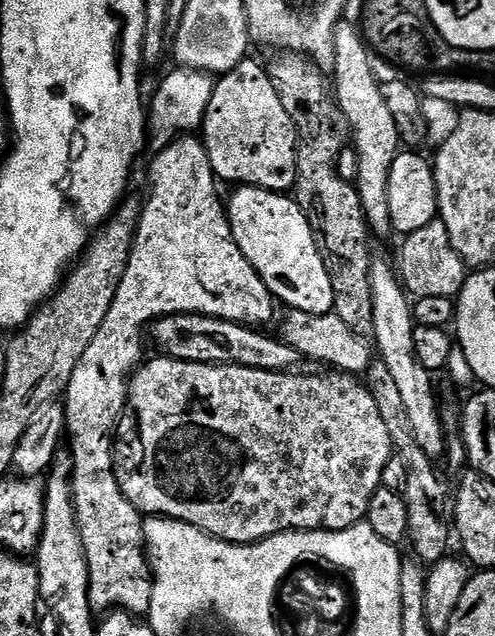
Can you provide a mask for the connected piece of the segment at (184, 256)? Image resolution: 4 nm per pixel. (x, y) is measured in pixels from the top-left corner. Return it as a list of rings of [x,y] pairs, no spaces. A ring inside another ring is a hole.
[[[180,135],[154,155],[156,157],[151,161],[151,198],[148,199],[147,203],[145,201],[142,204],[139,227],[135,230],[135,243],[131,248],[129,263],[125,267],[125,275],[117,287],[117,295],[113,297],[113,307],[109,307],[109,315],[105,315],[105,323],[101,323],[101,331],[97,331],[97,335],[93,335],[93,343],[89,343],[89,348],[85,351],[85,355],[81,355],[81,363],[77,363],[76,369],[73,370],[73,375],[67,384],[65,404],[63,405],[64,414],[67,417],[65,437],[68,442],[71,440],[71,454],[69,454],[69,460],[72,465],[71,494],[75,500],[75,514],[79,523],[79,534],[81,535],[81,543],[87,552],[87,566],[89,567],[89,603],[92,610],[99,615],[106,614],[108,611],[146,615],[153,599],[151,562],[147,560],[147,551],[143,540],[143,522],[145,517],[137,507],[133,507],[133,503],[129,503],[129,499],[125,499],[125,495],[121,491],[119,481],[115,478],[115,455],[113,452],[113,442],[117,437],[119,422],[127,409],[129,382],[135,370],[144,364],[145,361],[145,356],[143,357],[143,328],[147,324],[148,328],[152,323],[158,321],[160,317],[172,317],[178,313],[200,313],[206,317],[236,321],[242,325],[267,327],[267,324],[274,319],[275,308],[277,308],[277,302],[272,297],[271,292],[265,287],[261,275],[249,263],[249,259],[245,259],[241,247],[237,247],[237,243],[231,237],[231,225],[227,221],[225,201],[224,198],[219,198],[218,187],[220,188],[220,186],[217,184],[217,178],[211,166],[206,144],[198,136]]]

